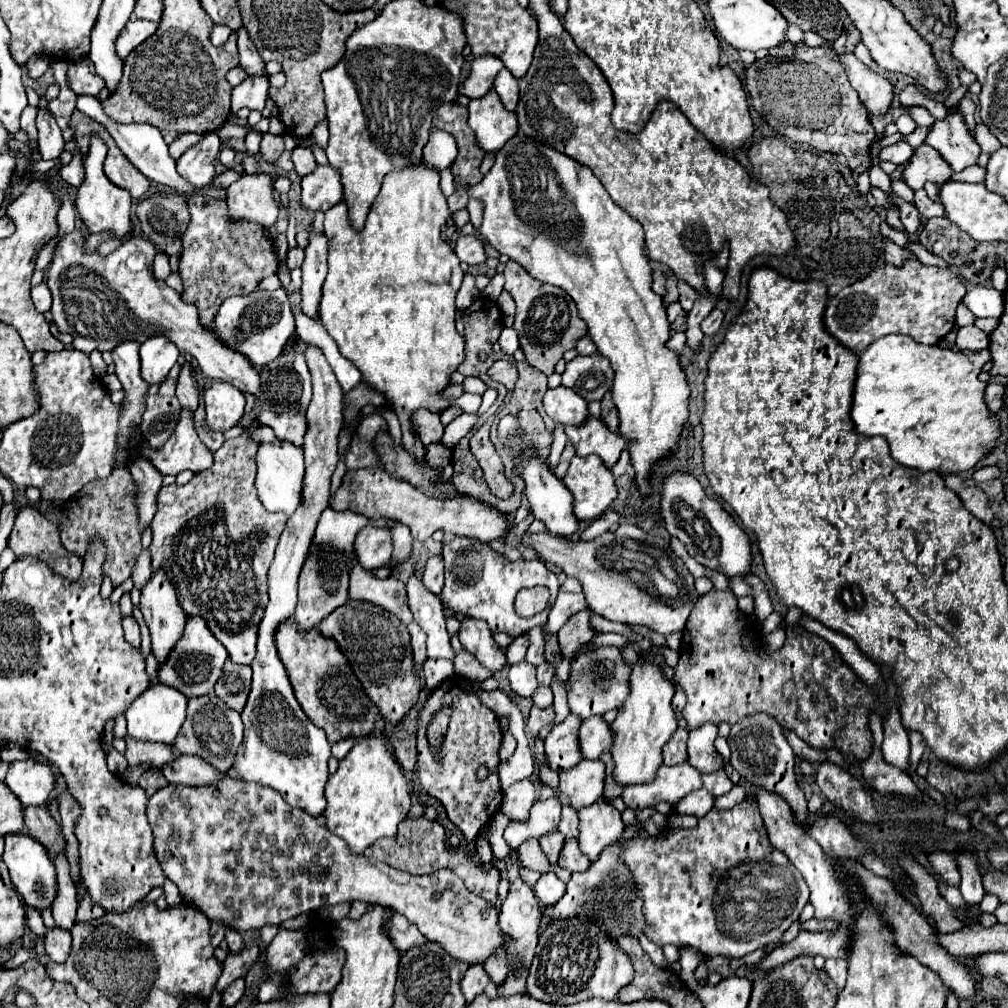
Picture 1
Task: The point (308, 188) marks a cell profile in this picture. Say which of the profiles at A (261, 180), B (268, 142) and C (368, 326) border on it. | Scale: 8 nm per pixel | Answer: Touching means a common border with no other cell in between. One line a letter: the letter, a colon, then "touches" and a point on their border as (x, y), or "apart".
A: apart
B: apart
C: touches (334, 205)

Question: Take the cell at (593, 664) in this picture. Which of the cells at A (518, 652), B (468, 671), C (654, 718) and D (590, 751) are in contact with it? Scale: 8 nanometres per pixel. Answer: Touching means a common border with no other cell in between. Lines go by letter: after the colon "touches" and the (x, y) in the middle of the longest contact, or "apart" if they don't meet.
A: apart
B: apart
C: touches (627, 687)
D: touches (592, 716)

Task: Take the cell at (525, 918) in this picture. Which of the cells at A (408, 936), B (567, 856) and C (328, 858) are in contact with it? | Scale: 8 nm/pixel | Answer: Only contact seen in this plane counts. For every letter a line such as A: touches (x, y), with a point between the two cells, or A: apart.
A: apart
B: apart
C: touches (499, 929)

